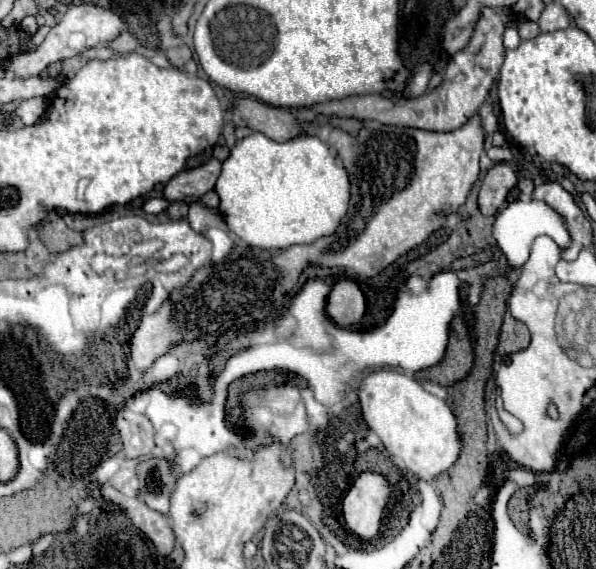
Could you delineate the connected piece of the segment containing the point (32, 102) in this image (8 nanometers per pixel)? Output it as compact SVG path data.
M32 97L32 99L24 99L18 103L16 107L16 115L22 119L24 125L34 125L44 117L46 111L46 101L44 97Z

